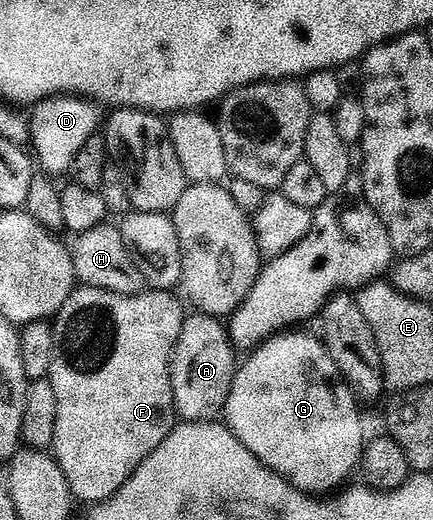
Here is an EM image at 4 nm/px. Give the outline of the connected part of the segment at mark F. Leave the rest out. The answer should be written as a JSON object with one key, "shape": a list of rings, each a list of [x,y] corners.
{"shape":[[[77,287],[52,322],[55,355],[47,380],[55,391],[57,414],[51,453],[78,502],[111,499],[178,424],[169,371],[187,313],[173,296],[169,291],[146,291],[124,297],[102,289]]]}

